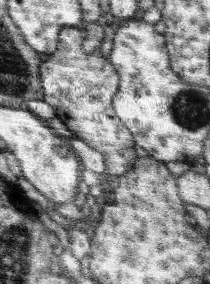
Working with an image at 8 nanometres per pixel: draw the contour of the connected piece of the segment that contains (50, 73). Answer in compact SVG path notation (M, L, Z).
M64 28L60 32L58 50L46 57L43 66L39 68L42 100L54 109L55 116L73 132L74 137L81 138L90 148L102 154L106 172L101 174L103 179L100 182L114 184L121 174L131 170L138 158L132 134L127 125L115 115L113 108L115 96L119 93L119 73L111 60L102 56L100 49L88 53L83 48L85 39L86 30Z

